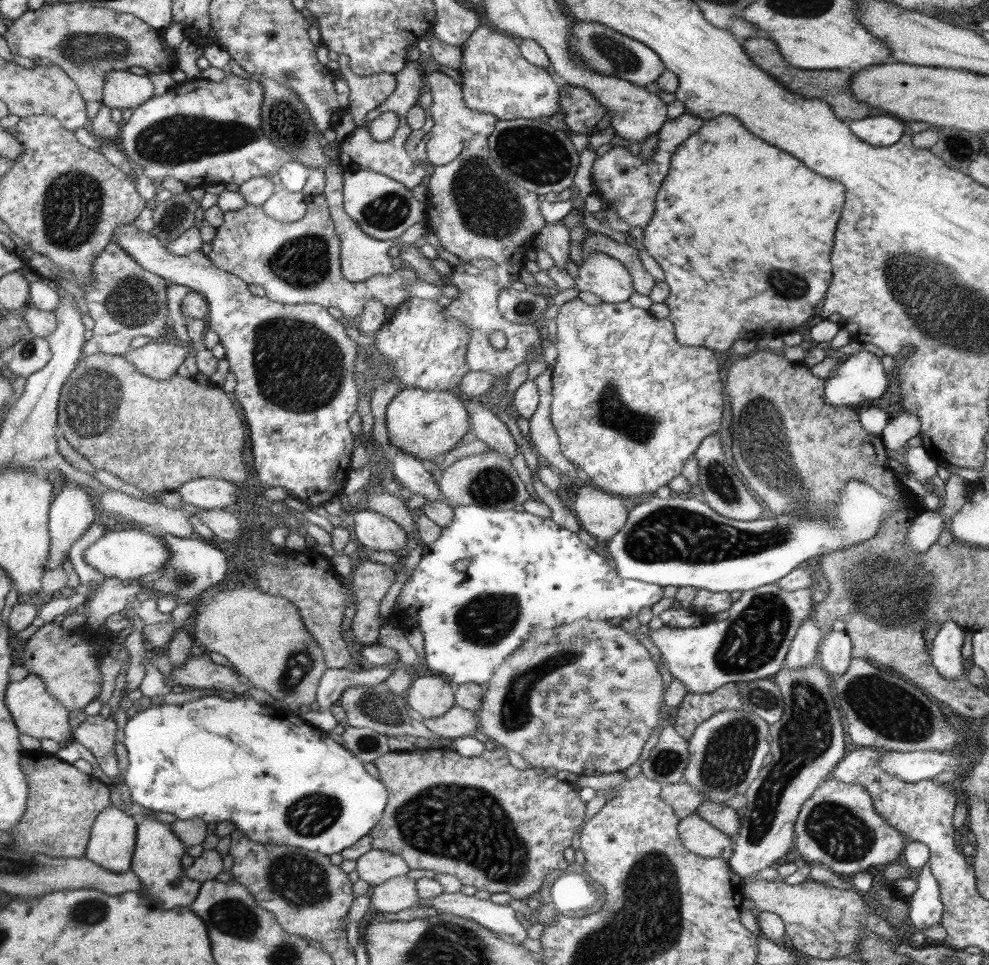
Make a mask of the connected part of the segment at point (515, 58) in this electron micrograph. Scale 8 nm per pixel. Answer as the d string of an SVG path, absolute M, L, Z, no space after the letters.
M483 23L463 46L462 64L458 71L461 74L464 103L469 109L493 114L497 121L559 116L560 94L557 82L554 82L546 69L532 65L520 54L516 38Z

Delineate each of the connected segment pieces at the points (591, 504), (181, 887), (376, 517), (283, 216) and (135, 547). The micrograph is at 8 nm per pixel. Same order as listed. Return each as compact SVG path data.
M589 483L578 488L572 512L581 528L604 544L626 524L629 509L615 496Z
M145 816L137 824L136 844L132 855L131 871L142 881L139 892L154 892L152 898L160 900L162 908L174 906L189 906L199 893L201 883L190 880L181 867L181 859L186 848L184 843L176 837L169 824L159 822L154 816Z
M360 507L353 511L355 541L361 548L406 553L408 536L391 518Z
M278 187L272 196L264 202L264 212L280 222L302 220L307 211L308 198L302 193L293 193Z
M123 528L107 531L98 539L82 558L82 566L87 569L100 571L102 578L118 577L121 581L138 582L146 579L153 572L158 572L168 564L170 549L166 541L151 531L142 531L140 528Z

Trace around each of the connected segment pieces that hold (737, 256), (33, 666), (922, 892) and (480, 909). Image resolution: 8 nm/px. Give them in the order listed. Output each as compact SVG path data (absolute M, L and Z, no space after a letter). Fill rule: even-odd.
M722 114L720 117L706 121L688 140L684 140L676 147L668 174L662 180L662 185L658 187L654 215L644 228L644 237L640 242L664 271L665 282L669 286L670 293L663 303L670 309L668 318L673 324L676 339L681 346L704 346L724 353L732 348L734 341L739 339L757 340L757 337L764 333L771 333L775 336L782 335L793 332L795 328L806 323L814 312L814 306L824 298L824 294L830 286L830 280L832 280L830 250L832 250L836 222L838 222L842 206L844 206L845 192L842 183L836 182L836 180L812 172L798 158L792 158L792 154L778 150L772 144L756 138L742 125L739 118L730 114Z
M50 622L42 625L30 636L16 662L21 663L29 673L38 675L46 683L46 689L64 705L64 708L69 711L84 709L89 702L98 698L101 692L103 676L100 672L99 662L110 644L112 644L111 634L108 634L105 628L101 629L86 623L76 628L66 628L62 624L57 625Z
M928 863L920 870L915 882L916 891L907 900L910 906L908 918L914 928L916 926L923 931L940 923L944 908L940 898L940 887L938 887L936 878L931 874Z
M460 891L456 893L442 892L440 896L430 898L430 900L422 898L420 903L424 903L424 906L434 907L440 913L470 918L486 927L487 930L492 930L498 935L506 934L518 943L529 938L519 914L509 905L495 904L490 899L478 899L474 895L468 896Z

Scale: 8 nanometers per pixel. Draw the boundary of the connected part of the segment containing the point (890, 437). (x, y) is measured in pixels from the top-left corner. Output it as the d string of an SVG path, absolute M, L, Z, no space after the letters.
M905 410L889 418L881 436L884 450L901 453L906 448L908 440L920 434L920 417Z

